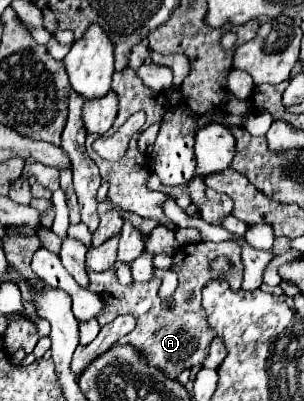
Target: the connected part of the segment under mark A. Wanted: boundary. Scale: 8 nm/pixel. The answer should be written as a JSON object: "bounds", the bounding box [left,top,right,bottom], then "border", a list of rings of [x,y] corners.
{"bounds":[85,241,241,379],"border":[[[231,241],[223,243],[195,243],[195,245],[185,245],[177,249],[173,257],[183,255],[183,261],[179,265],[179,287],[171,297],[167,297],[163,303],[159,303],[159,281],[147,281],[147,283],[135,283],[133,287],[125,287],[117,281],[115,275],[115,265],[113,269],[105,271],[91,271],[85,269],[89,275],[89,291],[97,293],[103,301],[103,309],[97,315],[99,325],[103,327],[105,323],[111,323],[117,315],[131,313],[137,319],[137,327],[121,337],[117,343],[125,345],[135,345],[149,363],[149,367],[161,371],[167,379],[175,379],[181,371],[191,369],[191,367],[201,367],[207,353],[209,353],[209,343],[215,339],[215,331],[209,327],[207,317],[201,307],[201,289],[203,285],[213,279],[211,277],[211,261],[213,255],[241,255],[241,247]]]}

